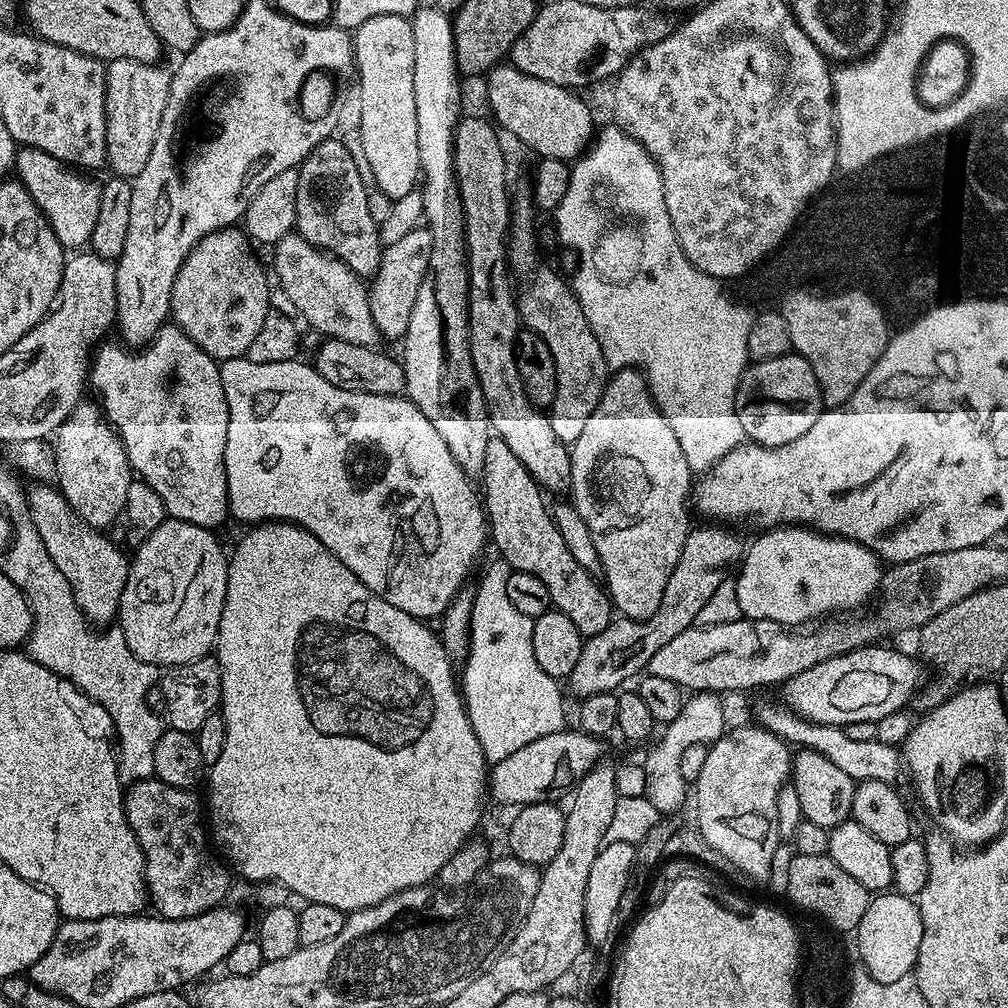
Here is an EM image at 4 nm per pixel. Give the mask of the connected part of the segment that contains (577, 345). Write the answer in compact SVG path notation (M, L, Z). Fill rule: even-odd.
M527 191L517 196L515 193L510 200L510 209L507 254L509 269L518 281L516 310L520 313L521 325L527 331L540 335L553 354L557 389L548 421L562 443L571 446L582 435L590 414L594 414L594 406L598 406L608 385L610 369L590 322L586 322L586 314L582 314L582 306L571 283L548 268L540 268L540 256L536 253L536 228L532 225L534 205L531 195Z

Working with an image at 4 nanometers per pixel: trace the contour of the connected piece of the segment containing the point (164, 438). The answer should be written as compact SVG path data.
M175 326L161 328L160 332L143 350L133 350L131 347L125 346L120 342L115 342L116 344L106 343L101 343L91 357L90 388L92 386L93 390L100 395L98 403L104 413L104 418L112 425L113 430L119 434L133 473L139 479L145 480L150 486L150 490L154 490L154 494L158 494L158 498L162 498L165 513L169 517L180 519L182 522L193 523L194 526L211 530L218 529L219 524L224 519L227 521L230 516L228 510L228 491L226 490L226 462L224 461L224 455L226 454L226 430L230 422L230 414L226 406L226 394L222 390L220 364L213 360L210 354L203 352L181 328Z

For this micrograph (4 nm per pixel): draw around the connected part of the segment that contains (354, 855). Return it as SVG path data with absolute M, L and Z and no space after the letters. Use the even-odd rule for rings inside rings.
M265 522L245 532L248 533L230 552L225 605L214 647L220 663L220 702L226 722L222 754L218 754L218 762L211 764L206 772L206 816L212 819L210 836L215 847L233 869L236 867L241 872L245 881L276 880L284 883L292 894L300 895L301 901L334 906L346 914L380 904L396 892L431 885L439 877L442 866L473 839L472 831L480 824L480 807L486 801L484 751L464 707L457 673L456 676L452 673L452 657L439 635L433 629L431 632L421 617L406 614L406 610L398 610L398 606L390 606L386 598L374 594L310 530L287 522Z

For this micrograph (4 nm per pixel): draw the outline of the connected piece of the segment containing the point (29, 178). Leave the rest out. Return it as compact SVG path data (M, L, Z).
M19 147L13 167L17 179L42 210L60 244L68 250L85 247L91 241L95 223L98 222L101 183L84 177L87 175L64 165L53 155L36 147Z

